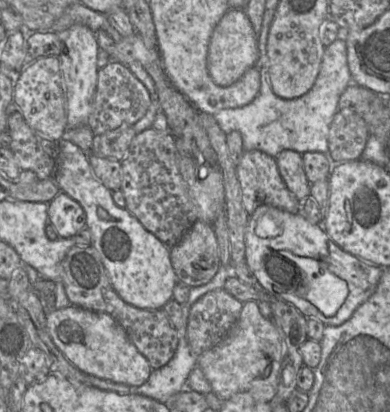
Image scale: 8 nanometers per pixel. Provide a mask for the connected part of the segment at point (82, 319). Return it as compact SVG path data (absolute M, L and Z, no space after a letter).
M70 305L47 315L47 327L55 345L83 373L128 386L148 380L152 371L148 360L110 315Z

